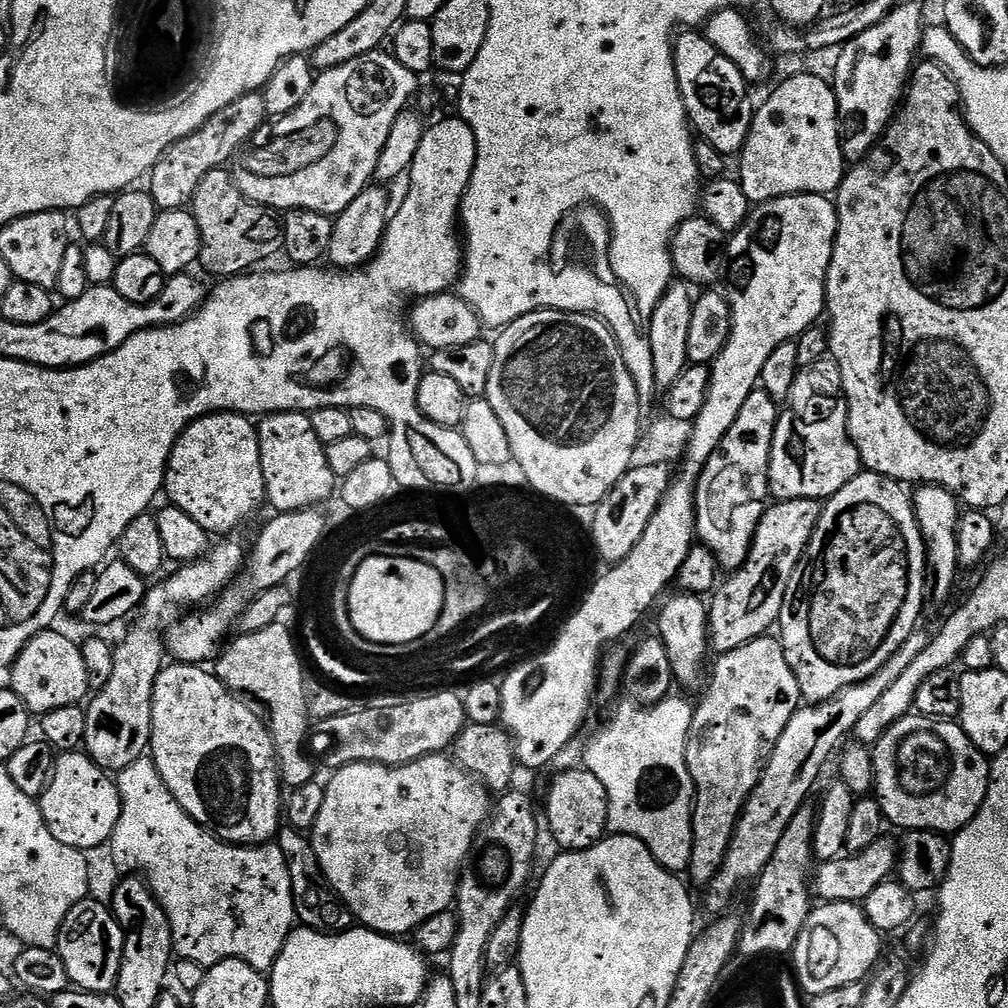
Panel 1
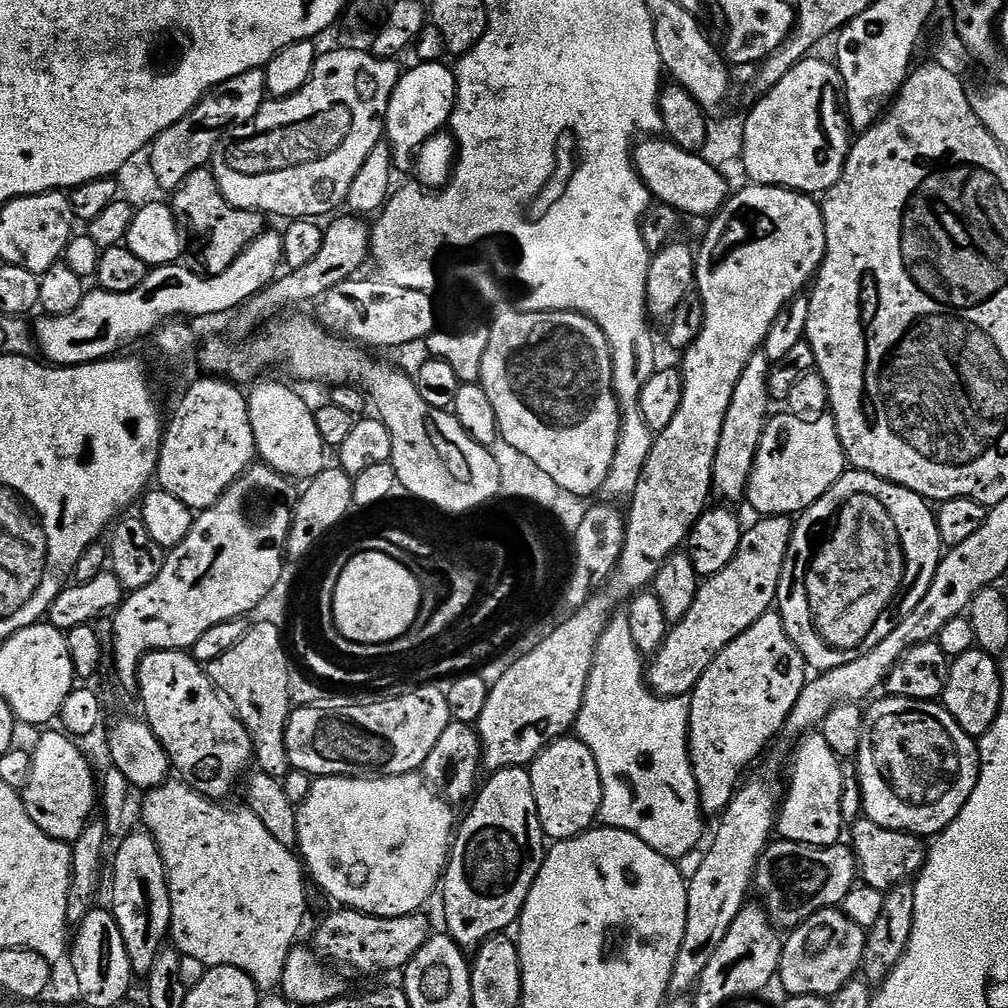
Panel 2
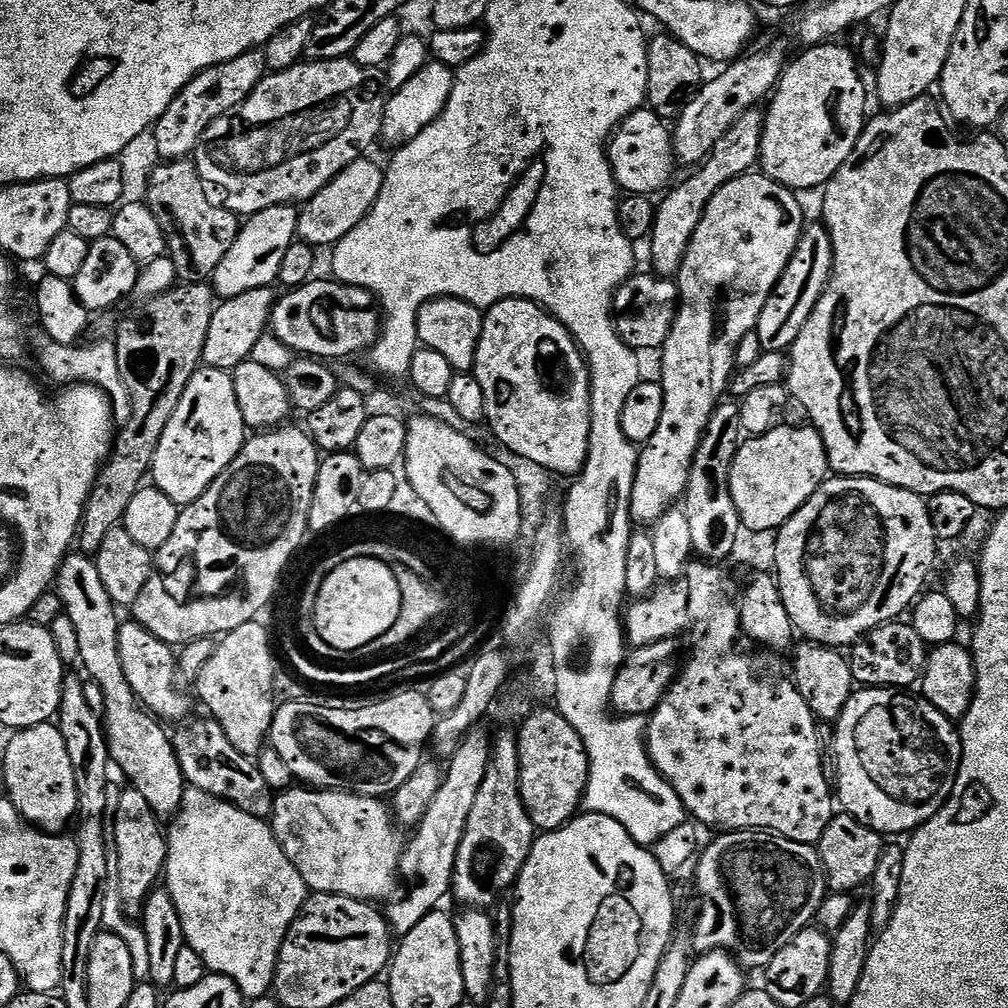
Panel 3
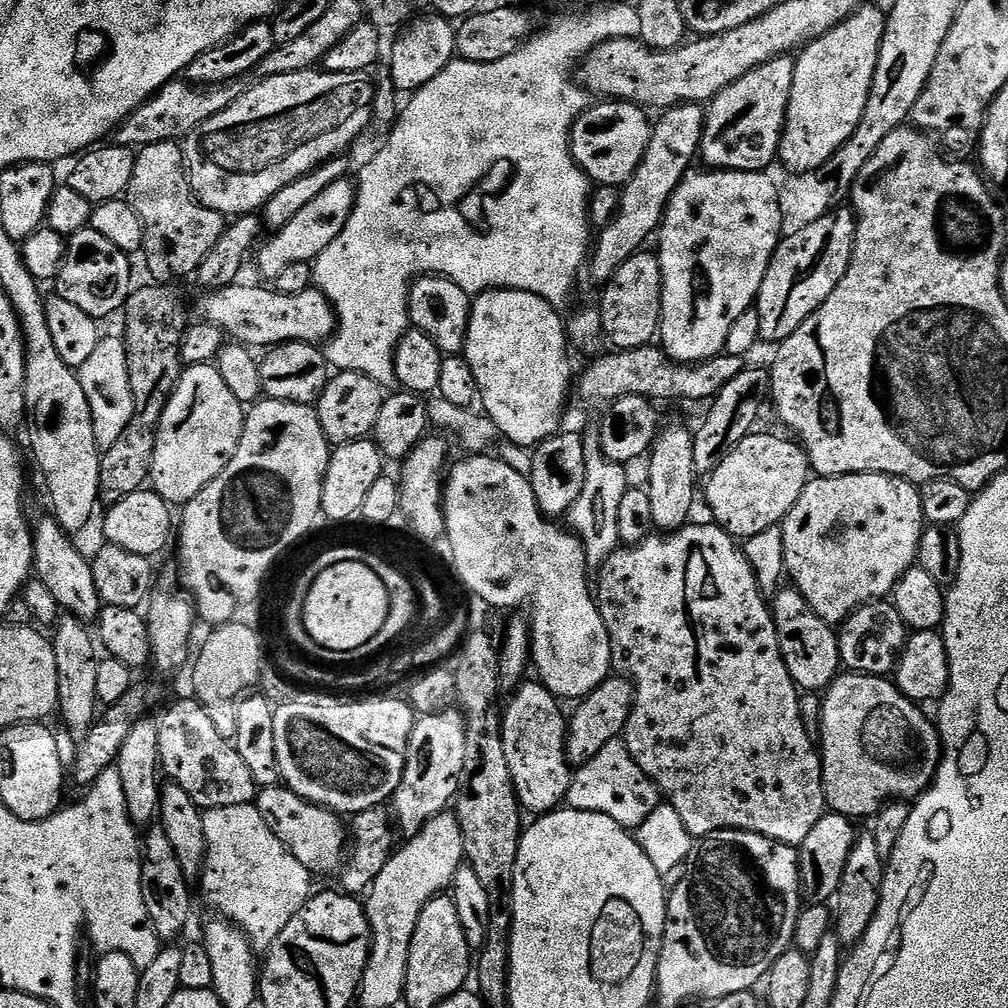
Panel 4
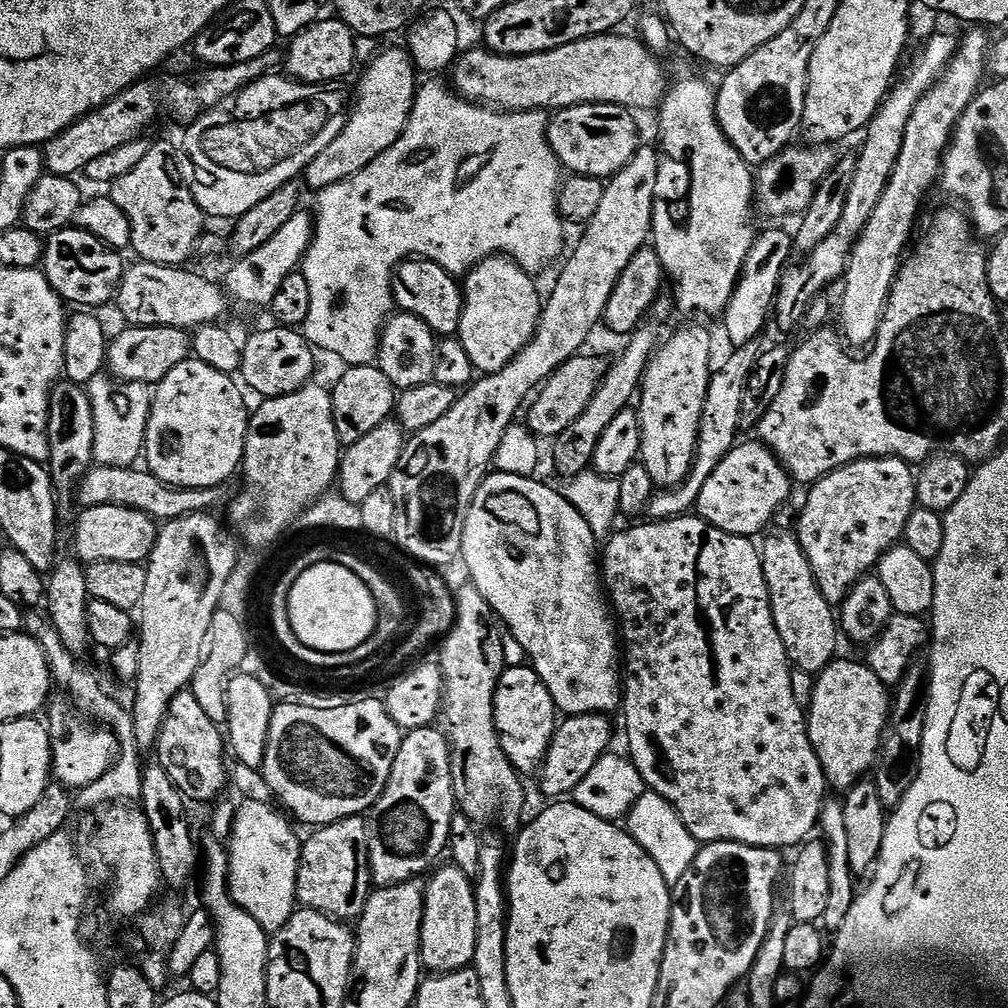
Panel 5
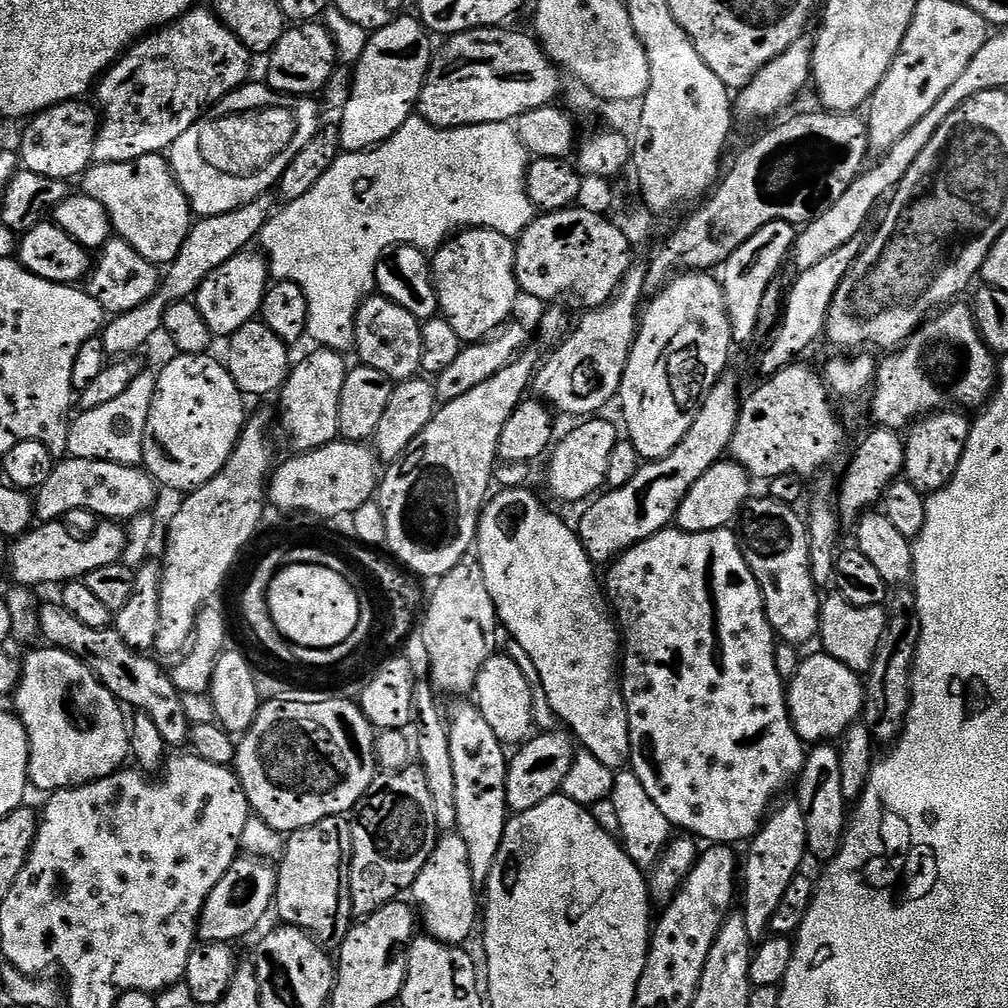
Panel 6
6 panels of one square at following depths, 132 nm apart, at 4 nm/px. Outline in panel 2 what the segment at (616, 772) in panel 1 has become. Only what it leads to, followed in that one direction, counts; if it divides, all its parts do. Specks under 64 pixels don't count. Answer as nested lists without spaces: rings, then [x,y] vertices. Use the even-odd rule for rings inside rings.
[[[615,615],[600,636],[599,645],[595,652],[595,661],[591,668],[591,676],[588,679],[587,690],[584,695],[584,705],[581,706],[580,713],[576,716],[574,732],[590,750],[590,754],[594,754],[594,762],[598,762],[598,774],[602,778],[602,790],[604,791],[599,819],[609,828],[621,828],[624,832],[642,838],[642,842],[646,842],[646,846],[650,846],[658,854],[668,857],[669,860],[680,862],[683,856],[688,856],[695,850],[696,843],[699,842],[700,835],[704,832],[705,820],[700,811],[700,795],[696,789],[696,779],[692,773],[692,761],[688,754],[688,706],[690,700],[688,696],[662,697],[656,695],[645,682],[645,674],[644,660],[636,648],[636,644],[634,644],[627,615]]]

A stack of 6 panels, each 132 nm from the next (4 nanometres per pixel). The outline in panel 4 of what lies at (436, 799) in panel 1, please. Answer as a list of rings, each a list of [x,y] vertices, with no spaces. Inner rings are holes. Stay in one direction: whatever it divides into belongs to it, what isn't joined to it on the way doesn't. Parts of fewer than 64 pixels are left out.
[[[283,786],[260,788],[254,803],[262,818],[266,818],[266,826],[274,830],[276,837],[288,847],[294,858],[298,858],[298,862],[302,862],[302,866],[306,866],[308,872],[335,873],[341,867],[346,856],[346,844],[344,848],[346,828],[345,825],[344,828],[340,825],[341,817],[337,813],[329,812],[319,804],[303,800],[301,796]]]

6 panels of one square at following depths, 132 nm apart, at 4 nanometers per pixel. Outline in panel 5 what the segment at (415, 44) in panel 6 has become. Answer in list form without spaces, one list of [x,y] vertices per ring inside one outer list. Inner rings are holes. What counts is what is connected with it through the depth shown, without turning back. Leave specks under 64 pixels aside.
[[[407,47],[388,48],[381,56],[374,57],[360,80],[360,97],[351,105],[344,128],[338,138],[334,138],[334,142],[330,142],[330,146],[318,154],[318,158],[308,163],[302,173],[303,183],[308,183],[313,190],[329,188],[339,180],[358,174],[358,170],[370,166],[374,158],[390,150],[390,146],[394,146],[394,142],[398,142],[406,130],[406,122],[412,113],[418,87],[416,76],[418,69],[412,63]]]

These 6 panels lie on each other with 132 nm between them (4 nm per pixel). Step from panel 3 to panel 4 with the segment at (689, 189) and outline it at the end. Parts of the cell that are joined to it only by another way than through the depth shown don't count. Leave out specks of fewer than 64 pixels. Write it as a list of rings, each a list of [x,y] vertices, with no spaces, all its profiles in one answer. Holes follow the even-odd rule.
[[[779,56],[768,64],[756,67],[711,101],[706,112],[704,136],[699,146],[701,161],[704,160],[707,167],[715,171],[758,172],[765,171],[775,163],[779,155],[785,115],[788,113],[790,92],[793,90],[795,69],[793,57]]]

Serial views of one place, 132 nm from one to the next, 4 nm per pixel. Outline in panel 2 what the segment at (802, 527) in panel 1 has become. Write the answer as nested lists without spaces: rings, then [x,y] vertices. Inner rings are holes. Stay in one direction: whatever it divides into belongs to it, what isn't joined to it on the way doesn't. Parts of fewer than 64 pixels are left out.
[[[766,516],[757,521],[752,529],[743,533],[730,564],[697,587],[694,606],[671,625],[664,644],[651,657],[652,665],[649,663],[646,668],[646,683],[656,695],[688,696],[716,655],[740,633],[754,626],[758,618],[773,611],[794,524],[786,516]]]

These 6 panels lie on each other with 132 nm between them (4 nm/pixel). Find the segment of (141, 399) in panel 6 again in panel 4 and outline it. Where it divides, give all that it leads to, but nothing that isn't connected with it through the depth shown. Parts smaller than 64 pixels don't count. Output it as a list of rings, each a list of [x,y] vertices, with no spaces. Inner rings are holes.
[[[104,336],[94,346],[94,354],[78,369],[78,375],[86,398],[93,412],[94,438],[101,450],[108,449],[118,441],[122,430],[134,414],[134,394],[131,393],[130,377],[127,374],[127,350],[123,340]]]

